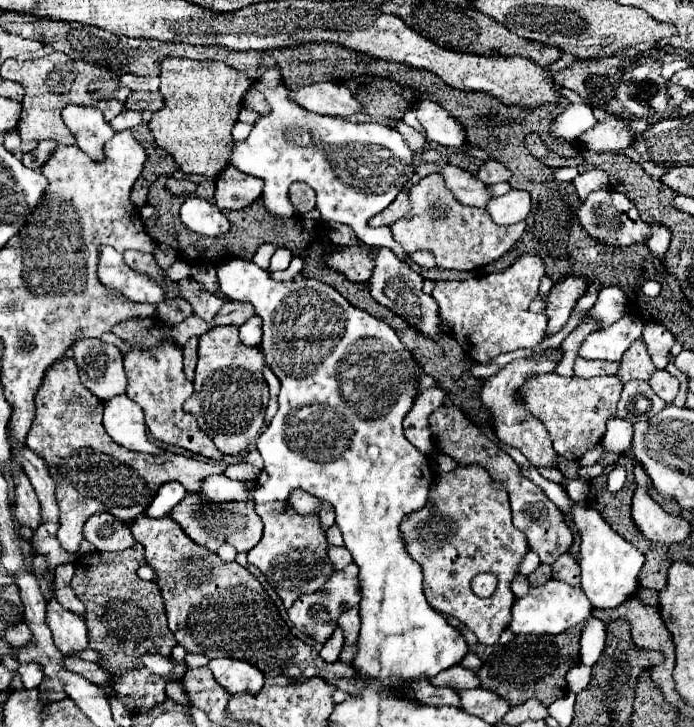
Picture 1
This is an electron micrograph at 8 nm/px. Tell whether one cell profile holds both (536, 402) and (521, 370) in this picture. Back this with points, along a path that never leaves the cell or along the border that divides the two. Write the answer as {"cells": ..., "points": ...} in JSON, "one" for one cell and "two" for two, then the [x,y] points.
{"cells":"two","points":[[554,372],[543,374],[539,377],[532,377],[520,391],[522,401],[525,401],[526,409],[543,422],[545,428],[549,431],[551,439]]}

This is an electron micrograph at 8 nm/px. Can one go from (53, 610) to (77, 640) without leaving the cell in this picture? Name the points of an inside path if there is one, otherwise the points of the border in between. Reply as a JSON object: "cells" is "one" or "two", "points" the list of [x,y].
{"cells":"one","points":[[59,628]]}

